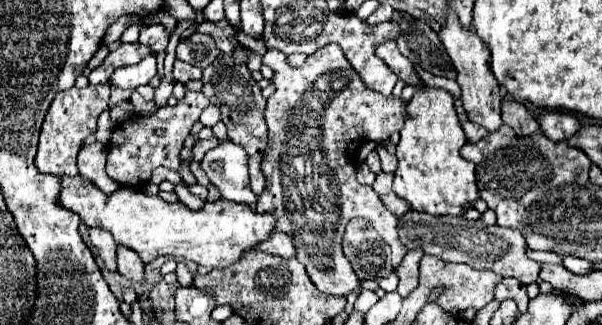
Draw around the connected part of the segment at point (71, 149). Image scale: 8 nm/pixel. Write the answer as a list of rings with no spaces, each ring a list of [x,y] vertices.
[[[88,85],[84,89],[72,87],[68,91],[60,91],[42,125],[42,133],[40,133],[40,143],[38,143],[38,155],[36,155],[36,167],[42,173],[52,173],[52,175],[78,175],[78,167],[76,167],[76,155],[80,151],[82,141],[96,133],[96,121],[98,115],[108,107],[108,99],[110,99],[110,85]]]

